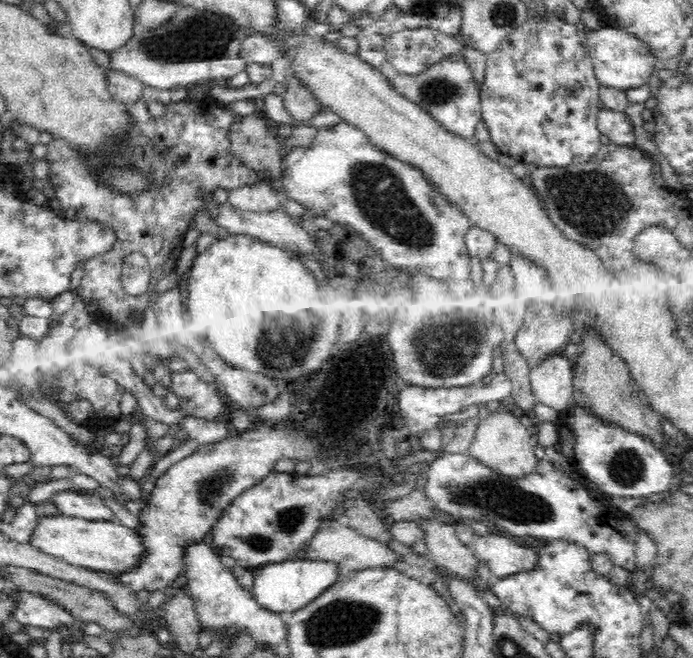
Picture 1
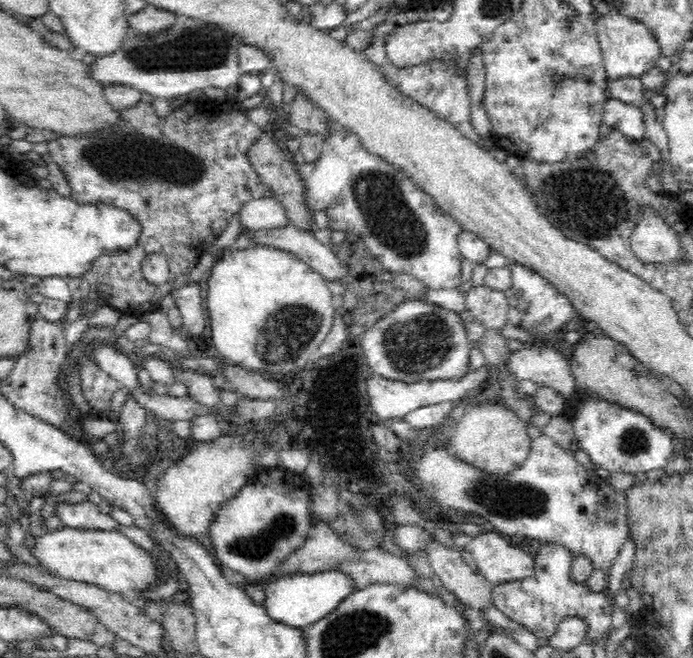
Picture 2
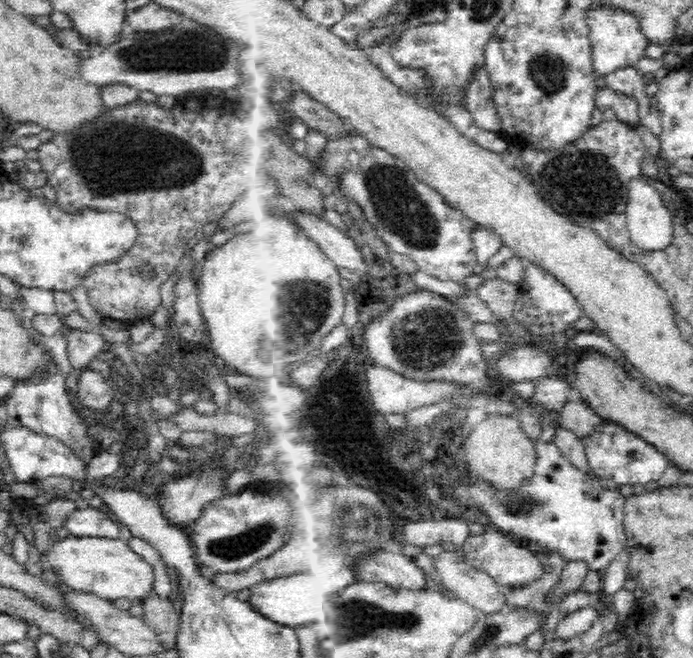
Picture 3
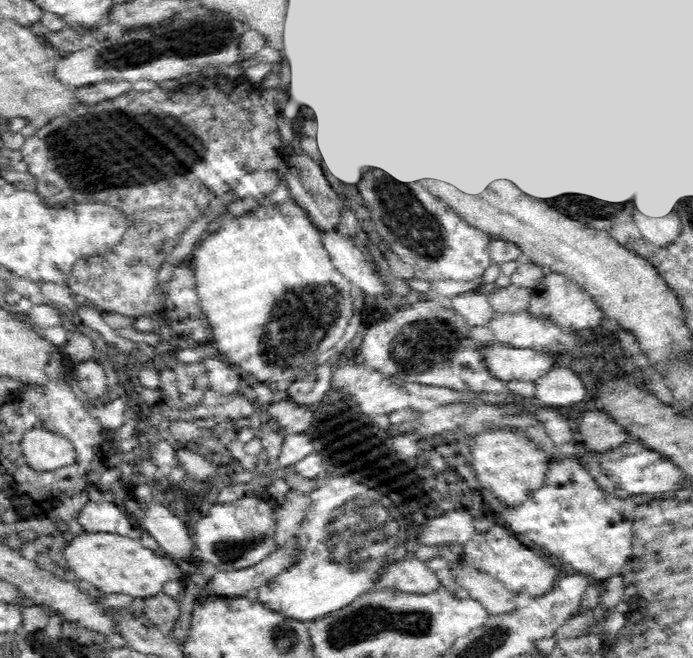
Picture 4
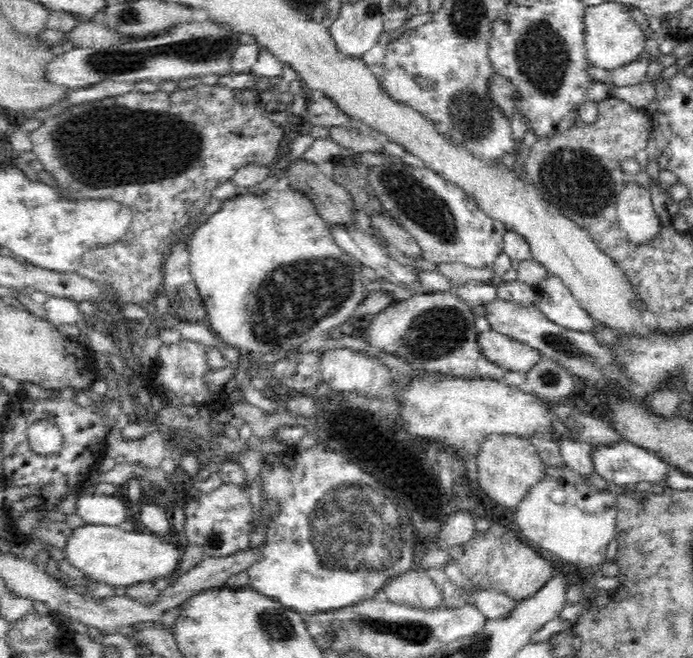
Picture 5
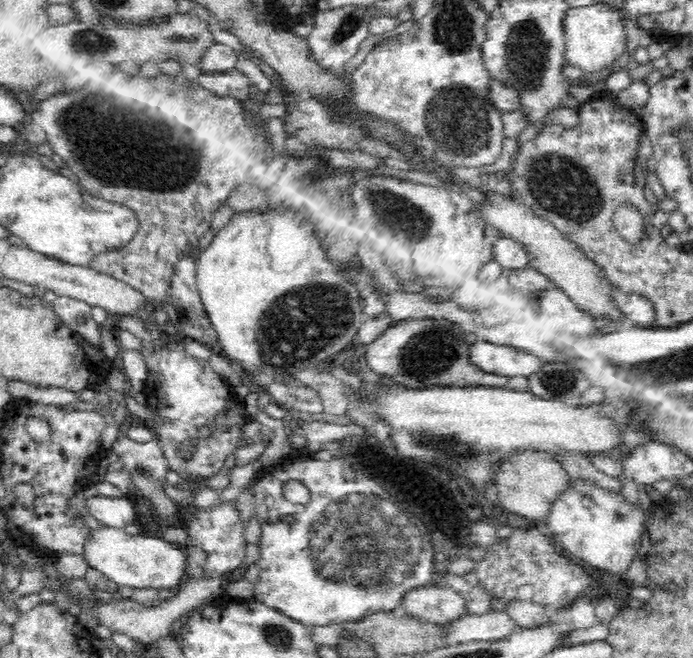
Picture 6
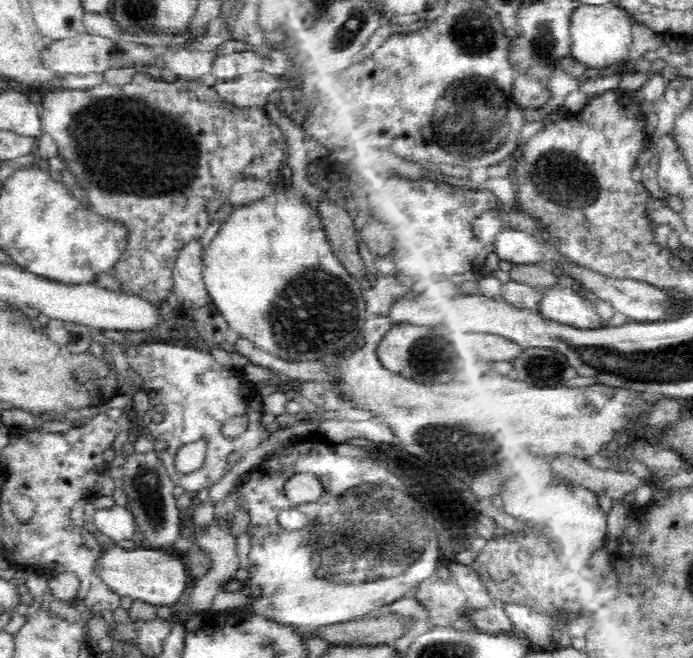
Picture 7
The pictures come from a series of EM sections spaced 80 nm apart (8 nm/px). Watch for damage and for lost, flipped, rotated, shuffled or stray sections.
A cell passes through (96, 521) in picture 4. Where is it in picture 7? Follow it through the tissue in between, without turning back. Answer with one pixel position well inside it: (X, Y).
(116, 523)

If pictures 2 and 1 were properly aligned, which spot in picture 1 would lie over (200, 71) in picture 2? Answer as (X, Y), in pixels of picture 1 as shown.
(197, 62)

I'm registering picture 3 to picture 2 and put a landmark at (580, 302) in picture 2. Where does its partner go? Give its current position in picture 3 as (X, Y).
(581, 297)

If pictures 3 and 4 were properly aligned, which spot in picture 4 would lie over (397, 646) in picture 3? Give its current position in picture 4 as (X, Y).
(405, 646)

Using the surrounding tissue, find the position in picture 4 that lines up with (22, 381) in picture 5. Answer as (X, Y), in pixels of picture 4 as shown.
(17, 388)

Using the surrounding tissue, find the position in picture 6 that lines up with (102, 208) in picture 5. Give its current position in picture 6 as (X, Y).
(114, 208)

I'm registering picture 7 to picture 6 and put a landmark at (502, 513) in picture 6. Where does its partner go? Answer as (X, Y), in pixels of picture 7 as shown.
(497, 510)

